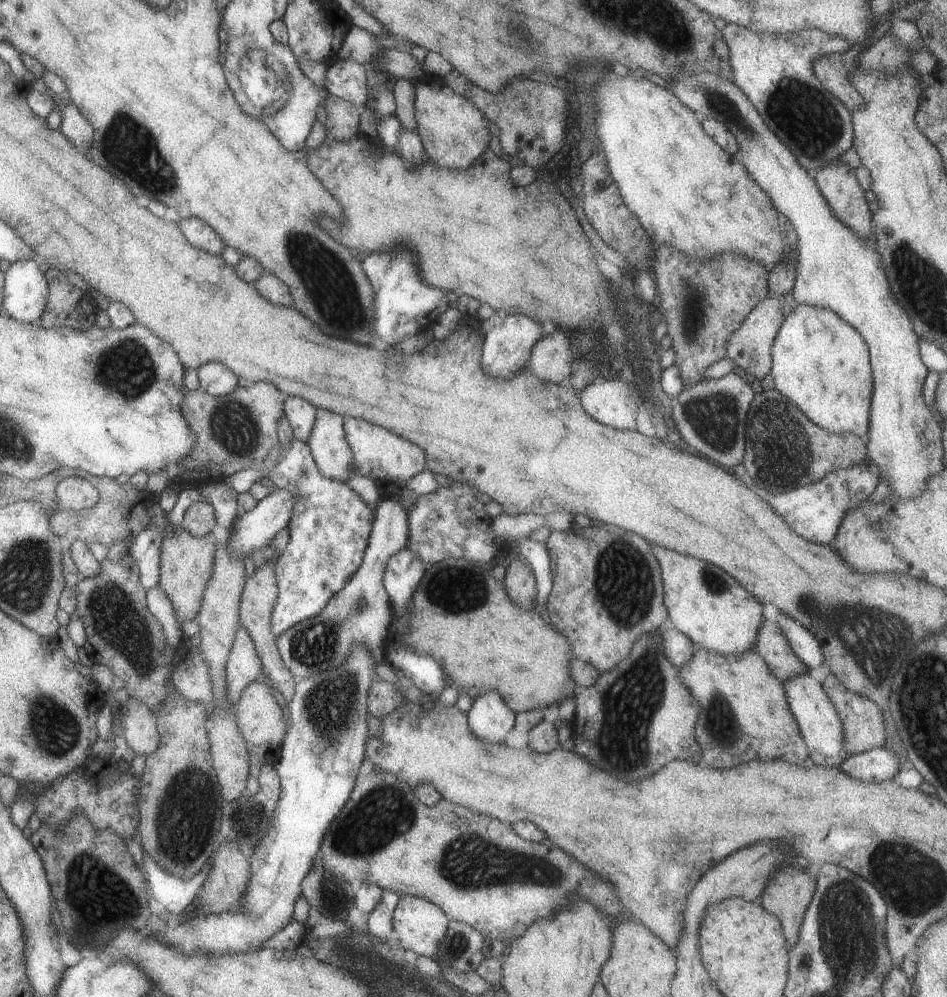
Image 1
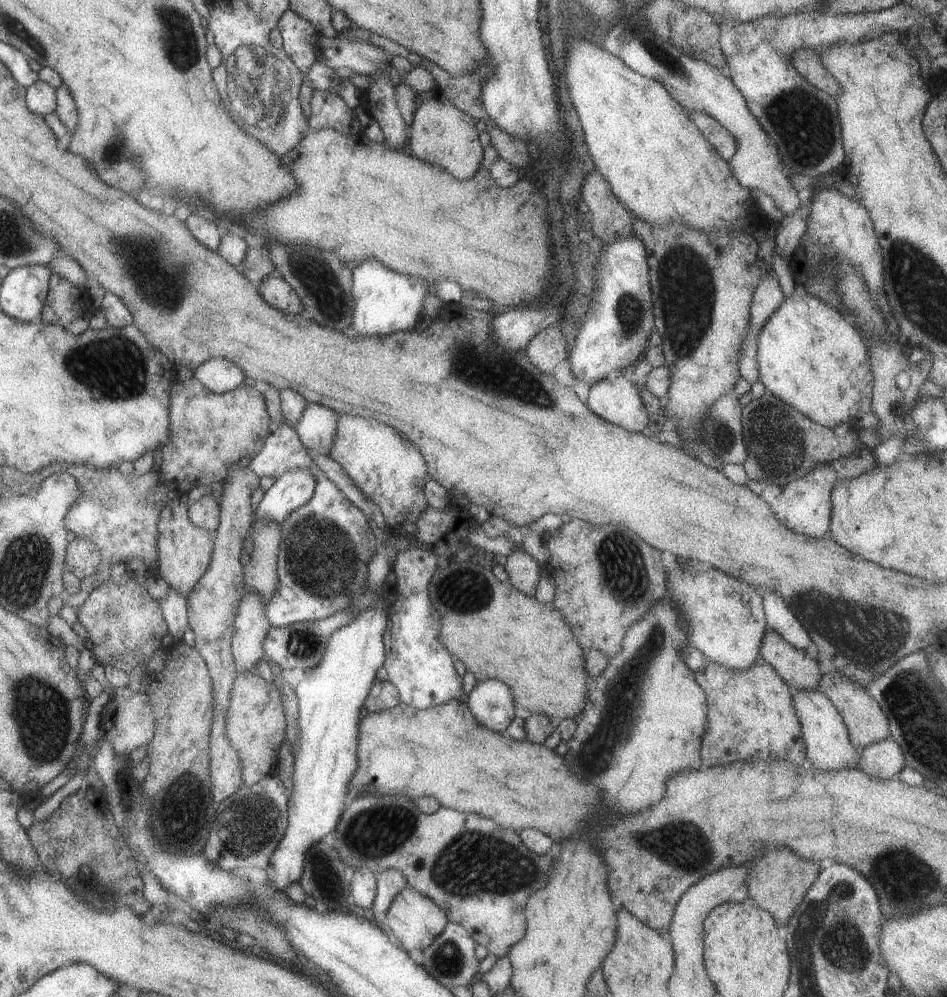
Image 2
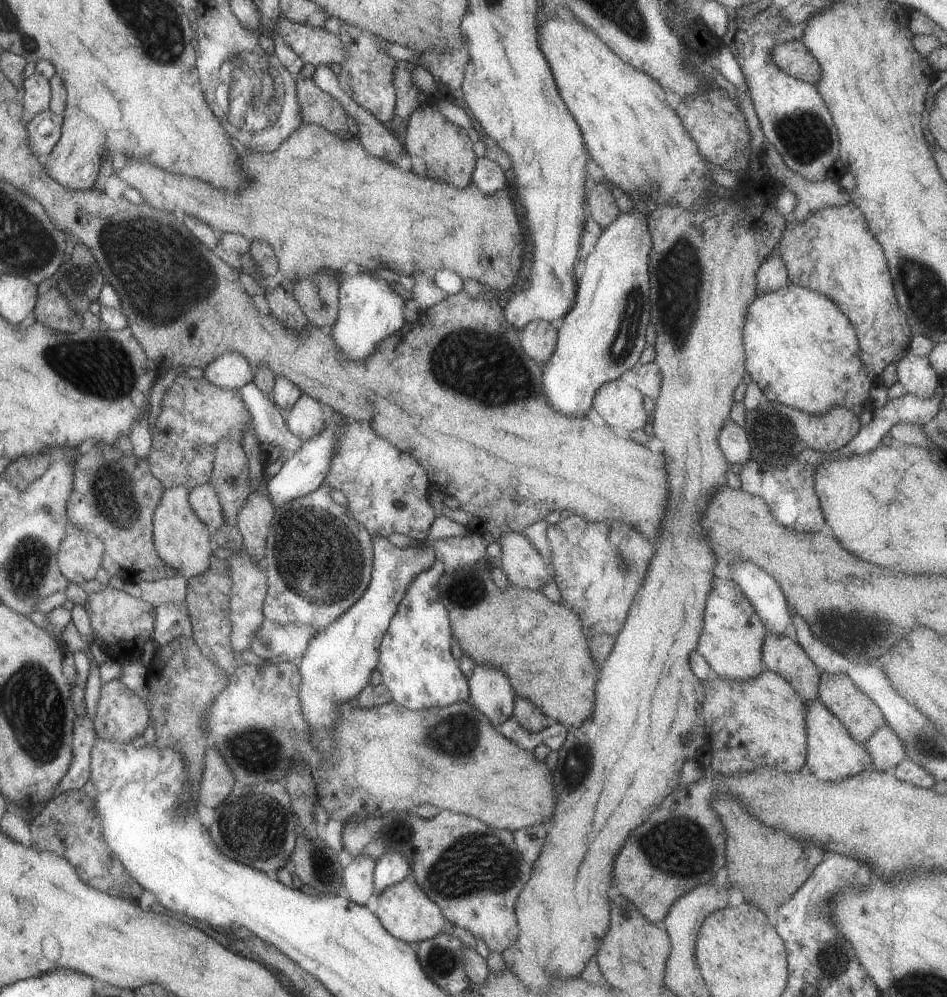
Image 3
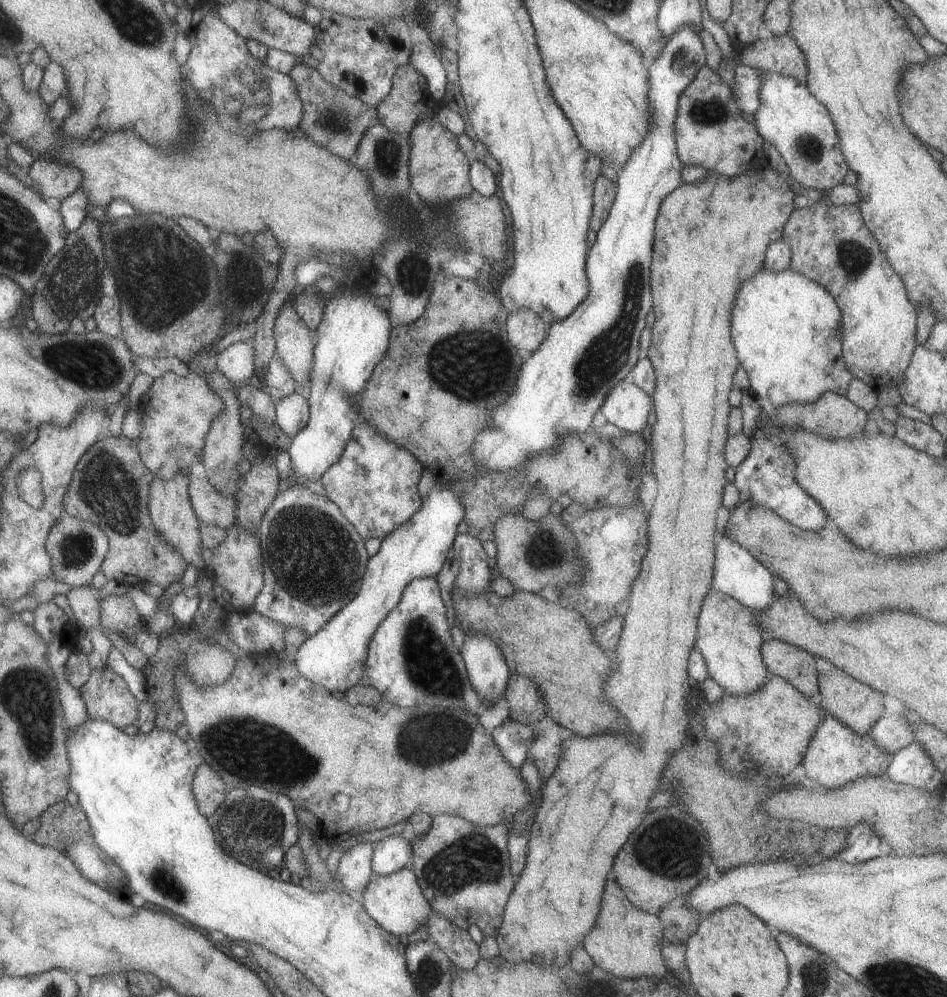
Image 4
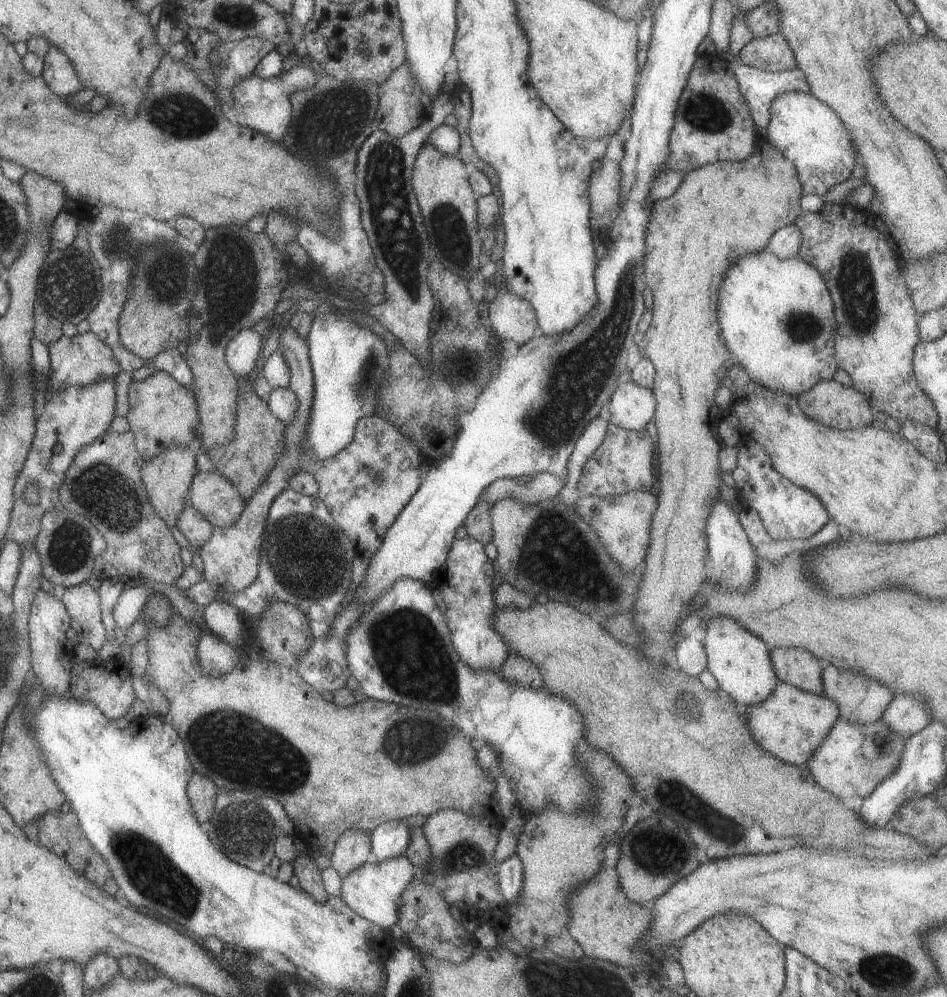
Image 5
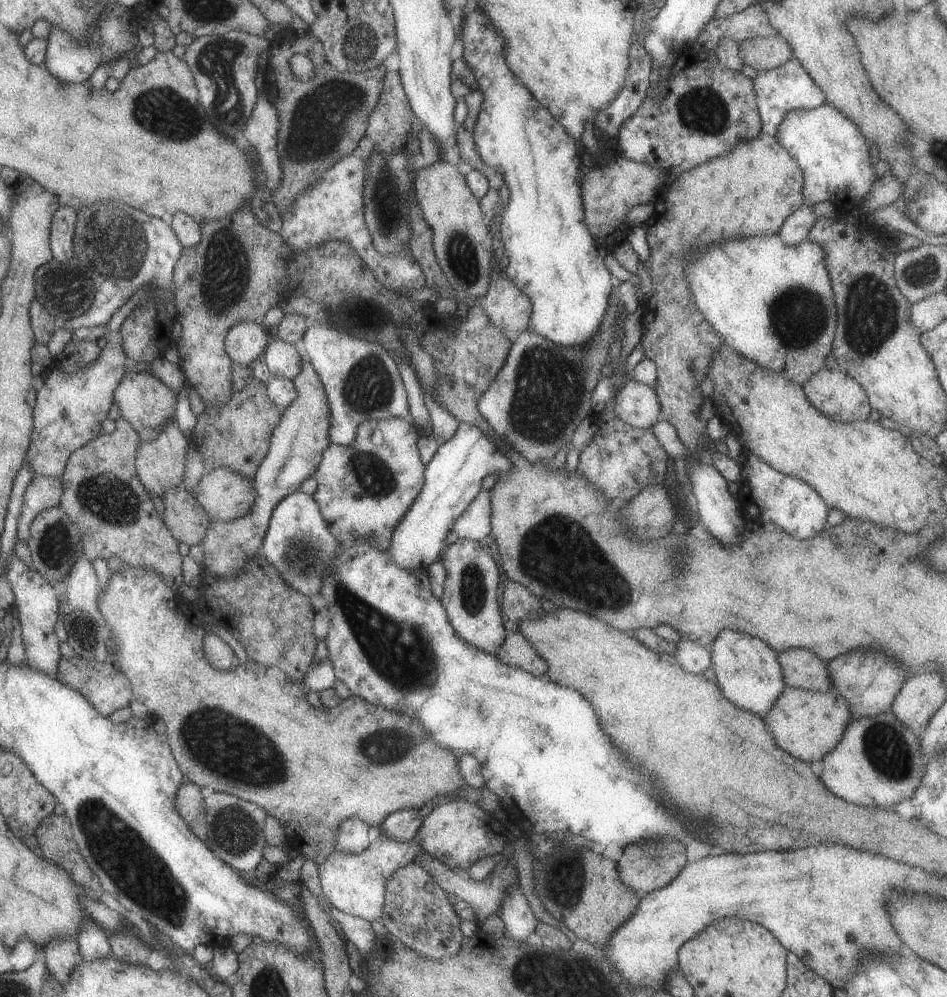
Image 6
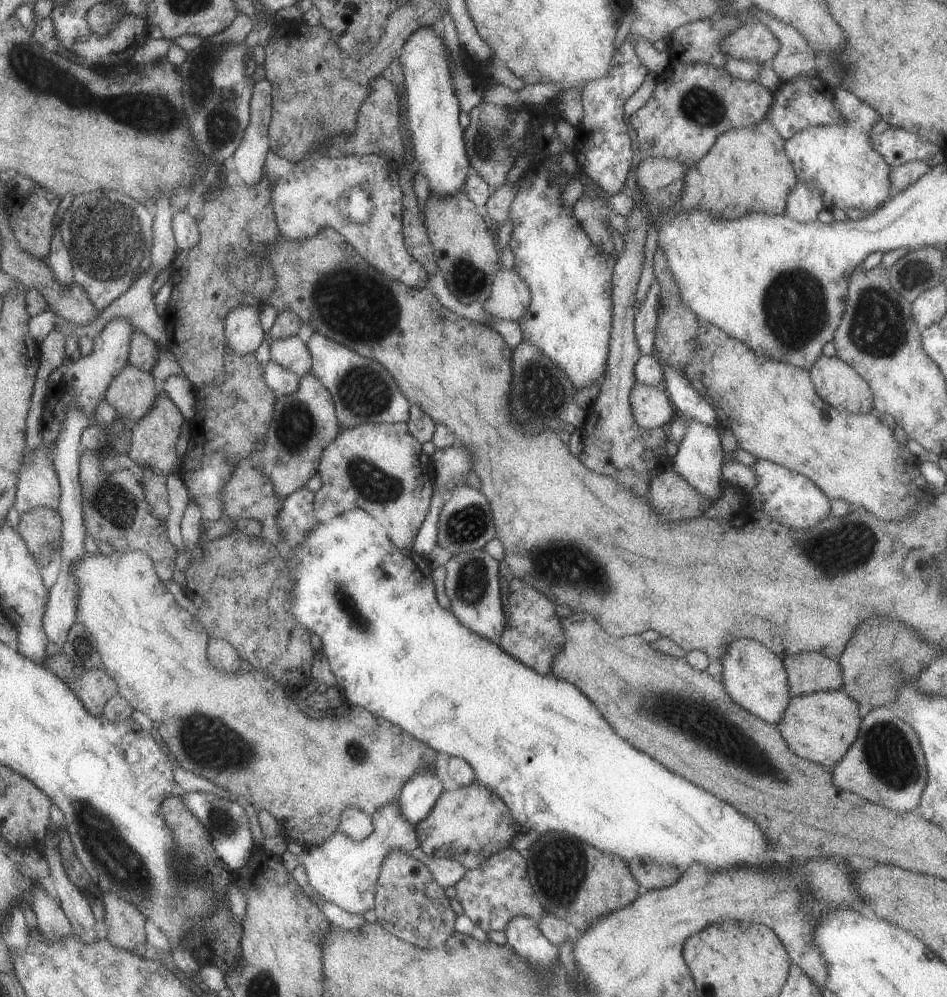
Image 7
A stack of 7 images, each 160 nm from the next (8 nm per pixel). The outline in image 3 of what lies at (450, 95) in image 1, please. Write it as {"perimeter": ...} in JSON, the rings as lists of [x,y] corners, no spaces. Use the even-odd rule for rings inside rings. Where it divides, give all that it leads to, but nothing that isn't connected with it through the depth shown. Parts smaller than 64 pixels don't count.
{"perimeter":[[[425,104],[414,110],[409,115],[405,132],[400,140],[409,155],[410,170],[415,174],[434,178],[459,188],[472,181],[476,156],[471,140],[467,137],[465,129],[445,120],[441,113],[435,110],[435,106]]]}

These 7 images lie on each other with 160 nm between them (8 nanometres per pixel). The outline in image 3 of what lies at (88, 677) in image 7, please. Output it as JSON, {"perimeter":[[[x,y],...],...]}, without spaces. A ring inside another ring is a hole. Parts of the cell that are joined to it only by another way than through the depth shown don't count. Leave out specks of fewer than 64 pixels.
{"perimeter":[[[119,679],[101,682],[94,724],[101,740],[129,742],[149,724],[149,710]]]}

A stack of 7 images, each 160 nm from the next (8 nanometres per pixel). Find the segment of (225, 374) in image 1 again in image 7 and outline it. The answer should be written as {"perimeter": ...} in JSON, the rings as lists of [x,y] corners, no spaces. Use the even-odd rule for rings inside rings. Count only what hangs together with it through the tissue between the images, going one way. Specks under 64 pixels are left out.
{"perimeter":[[[235,306],[223,320],[226,344],[239,356],[254,354],[261,340],[268,338],[258,320],[260,310],[253,306]]]}

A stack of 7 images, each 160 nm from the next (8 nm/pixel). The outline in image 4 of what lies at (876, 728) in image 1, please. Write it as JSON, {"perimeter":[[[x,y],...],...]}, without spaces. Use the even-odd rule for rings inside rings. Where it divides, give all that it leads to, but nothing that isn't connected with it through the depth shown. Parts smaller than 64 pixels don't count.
{"perimeter":[[[832,666],[829,670],[821,671],[818,677],[818,693],[822,694],[822,701],[819,706],[825,710],[827,716],[841,722],[853,732],[868,734],[873,724],[885,714],[886,711],[882,702],[883,694],[855,681],[839,668]]]}

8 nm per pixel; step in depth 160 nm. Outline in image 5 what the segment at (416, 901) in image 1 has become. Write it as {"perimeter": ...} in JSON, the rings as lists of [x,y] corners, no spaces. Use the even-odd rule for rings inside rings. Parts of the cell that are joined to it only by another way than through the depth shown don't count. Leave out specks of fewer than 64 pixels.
{"perimeter":[[[403,855],[380,863],[370,860],[352,870],[347,876],[341,877],[339,896],[361,918],[384,930],[389,929],[398,924],[398,907],[402,902],[402,893],[416,874],[417,870]]]}

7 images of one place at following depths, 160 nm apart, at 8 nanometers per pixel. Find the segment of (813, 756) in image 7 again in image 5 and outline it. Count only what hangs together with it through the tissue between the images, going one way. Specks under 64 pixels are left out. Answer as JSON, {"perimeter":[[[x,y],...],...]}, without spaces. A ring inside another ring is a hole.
{"perimeter":[[[779,681],[759,704],[743,712],[752,739],[767,754],[797,766],[805,766],[817,745],[826,737],[831,725],[839,718],[837,705],[823,694],[816,695],[789,683]]]}

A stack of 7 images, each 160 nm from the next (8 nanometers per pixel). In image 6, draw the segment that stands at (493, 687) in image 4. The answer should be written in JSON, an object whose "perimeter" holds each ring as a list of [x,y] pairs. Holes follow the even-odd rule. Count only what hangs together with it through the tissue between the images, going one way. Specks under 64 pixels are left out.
{"perimeter":[[[458,538],[451,543],[439,558],[445,569],[443,592],[439,602],[444,608],[447,622],[453,632],[470,647],[495,655],[504,641],[503,619],[497,604],[499,568],[484,552],[478,542]]]}

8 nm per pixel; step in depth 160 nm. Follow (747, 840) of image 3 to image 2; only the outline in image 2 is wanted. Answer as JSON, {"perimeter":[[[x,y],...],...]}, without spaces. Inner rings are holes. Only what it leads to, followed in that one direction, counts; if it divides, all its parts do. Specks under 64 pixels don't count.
{"perimeter":[[[777,848],[777,850],[765,850],[748,866],[746,885],[750,894],[749,897],[754,900],[754,904],[757,907],[771,914],[779,928],[783,928],[795,908],[799,906],[807,889],[813,884],[815,878],[817,878],[822,864],[797,858],[787,848],[783,848],[783,850]]]}

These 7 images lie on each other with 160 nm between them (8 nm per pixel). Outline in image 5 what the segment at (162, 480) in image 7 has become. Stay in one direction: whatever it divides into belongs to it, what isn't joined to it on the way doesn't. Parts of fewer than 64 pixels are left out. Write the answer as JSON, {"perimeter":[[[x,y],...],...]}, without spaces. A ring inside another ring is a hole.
{"perimeter":[[[185,501],[184,509],[177,517],[176,526],[178,531],[183,534],[189,544],[196,549],[200,549],[206,540],[209,540],[214,527],[210,522],[203,518],[200,512]]]}

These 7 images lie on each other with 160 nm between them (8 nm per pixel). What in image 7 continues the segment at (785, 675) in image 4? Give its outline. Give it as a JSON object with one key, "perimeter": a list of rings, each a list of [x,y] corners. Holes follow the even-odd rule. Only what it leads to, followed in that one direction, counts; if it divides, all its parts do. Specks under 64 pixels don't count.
{"perimeter":[[[801,652],[782,659],[787,674],[788,692],[799,697],[815,692],[835,691],[842,688],[841,668],[835,659],[817,652]]]}

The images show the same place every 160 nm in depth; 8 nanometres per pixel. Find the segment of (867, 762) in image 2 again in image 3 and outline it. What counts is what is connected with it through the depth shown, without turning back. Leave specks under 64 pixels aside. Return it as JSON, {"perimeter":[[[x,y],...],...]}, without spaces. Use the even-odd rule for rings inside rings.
{"perimeter":[[[887,724],[878,728],[862,745],[871,757],[870,766],[878,771],[895,768],[906,758],[902,742]]]}

